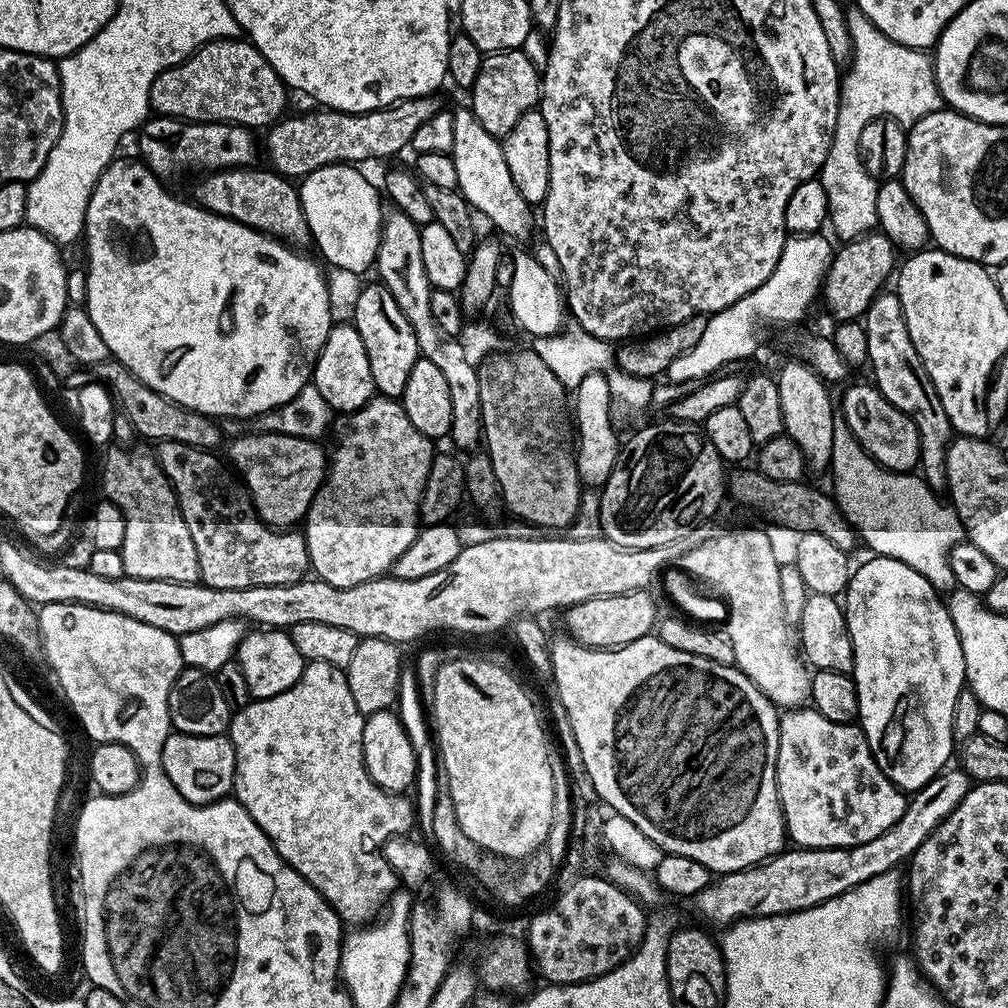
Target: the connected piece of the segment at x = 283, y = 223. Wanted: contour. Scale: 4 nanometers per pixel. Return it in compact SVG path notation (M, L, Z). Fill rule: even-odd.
M267 167L256 168L220 168L217 172L210 172L199 177L196 184L195 203L208 211L230 218L234 222L242 222L242 226L250 226L259 232L265 232L275 240L282 240L285 244L300 250L312 244L310 226L306 222L306 214L300 205L300 193L297 185L287 176L281 176L279 172L273 172Z

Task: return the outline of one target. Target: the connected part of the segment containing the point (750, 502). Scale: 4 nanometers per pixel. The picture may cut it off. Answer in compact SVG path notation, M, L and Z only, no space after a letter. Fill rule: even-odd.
M736 466L727 473L726 492L731 499L733 496L744 508L757 508L766 519L789 528L792 534L822 534L843 552L853 551L852 547L858 544L858 533L827 491L819 492L808 482L774 482L774 478L766 478L755 467L744 467L748 466Z

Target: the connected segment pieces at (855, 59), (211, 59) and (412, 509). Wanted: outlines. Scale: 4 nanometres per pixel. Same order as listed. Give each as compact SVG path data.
M852 6L846 12L848 18L848 29L850 30L850 38L852 39L852 59L847 65L846 71L843 73L842 83L839 85L840 90L840 109L836 115L836 132L832 135L832 143L828 146L828 153L826 154L826 162L820 167L818 179L823 188L828 191L828 220L830 221L830 228L837 232L841 237L841 241L847 242L850 240L857 240L859 236L865 236L868 232L873 231L877 227L876 219L878 218L878 181L868 173L866 166L860 160L860 139L862 138L862 130L866 126L866 122L870 122L879 116L891 116L893 120L901 122L915 122L921 120L926 114L931 112L939 112L942 108L942 101L940 98L940 91L936 85L936 70L934 67L934 60L927 51L918 48L907 48L898 42L894 42L886 34L882 34L882 30L878 30L878 26L874 26L874 22L870 22L870 18L866 18L866 14L862 14L862 10L858 7Z
M247 39L212 40L203 44L181 64L168 68L150 86L149 109L156 116L172 116L176 120L193 120L199 124L240 124L249 130L267 129L285 115L289 89L266 58Z
M373 395L366 406L362 406L357 412L340 414L335 417L334 423L330 428L330 437L332 436L332 452L330 448L330 463L327 473L324 477L324 484L316 491L316 497L312 500L312 505L308 508L308 515L302 524L304 541L308 547L308 562L311 571L319 579L330 582L330 586L358 586L358 582L370 582L374 578L391 573L394 562L406 554L410 542L414 542L418 531L418 517L420 514L420 495L424 493L424 483L428 477L428 471L432 465L434 455L433 441L429 440L410 422L406 414L403 403L399 399Z

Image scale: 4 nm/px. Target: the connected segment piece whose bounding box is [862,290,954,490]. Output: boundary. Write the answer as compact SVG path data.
M881 291L872 300L862 323L866 330L868 364L872 368L874 386L884 395L886 402L902 410L902 414L914 422L920 443L919 467L924 468L922 479L933 490L943 489L948 478L946 454L954 439L954 429L950 418L946 418L938 390L934 390L934 382L930 382L930 374L926 374L926 366L922 366L922 358L918 358L918 350L914 350L914 342L910 342L901 300L893 291Z

